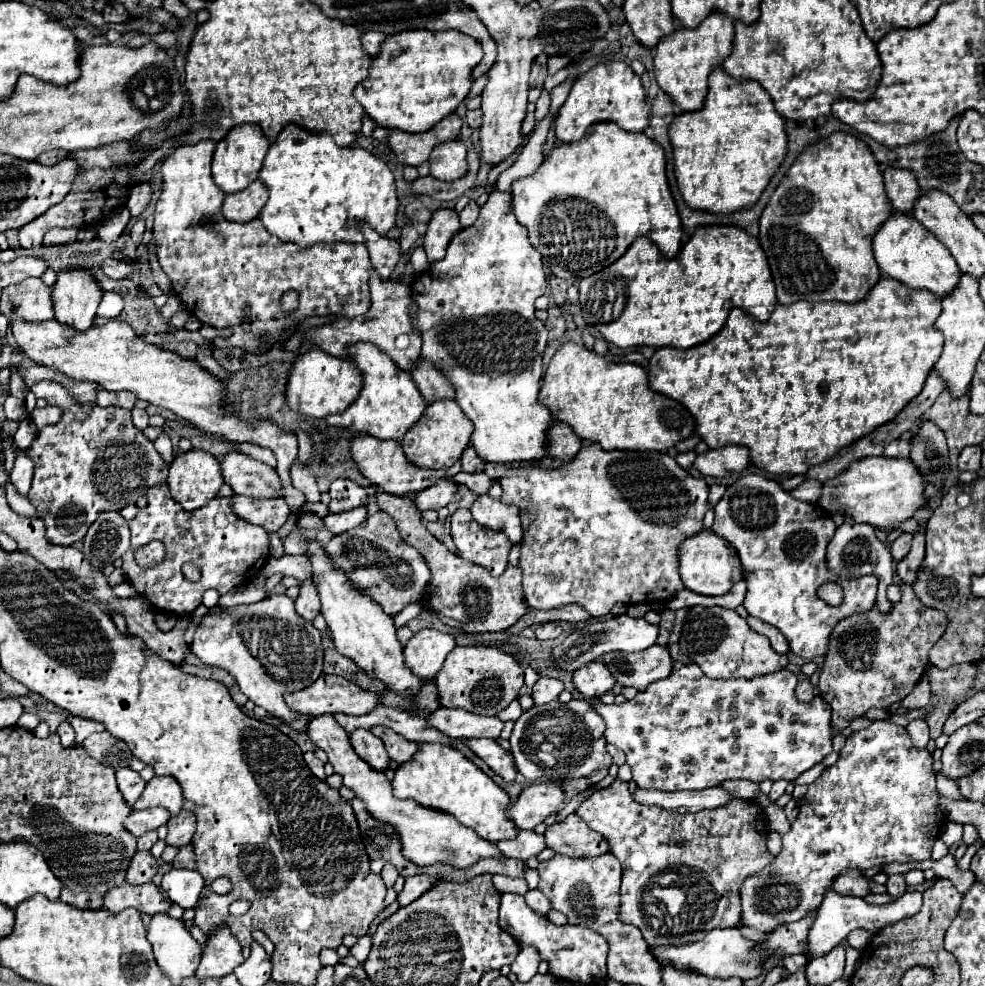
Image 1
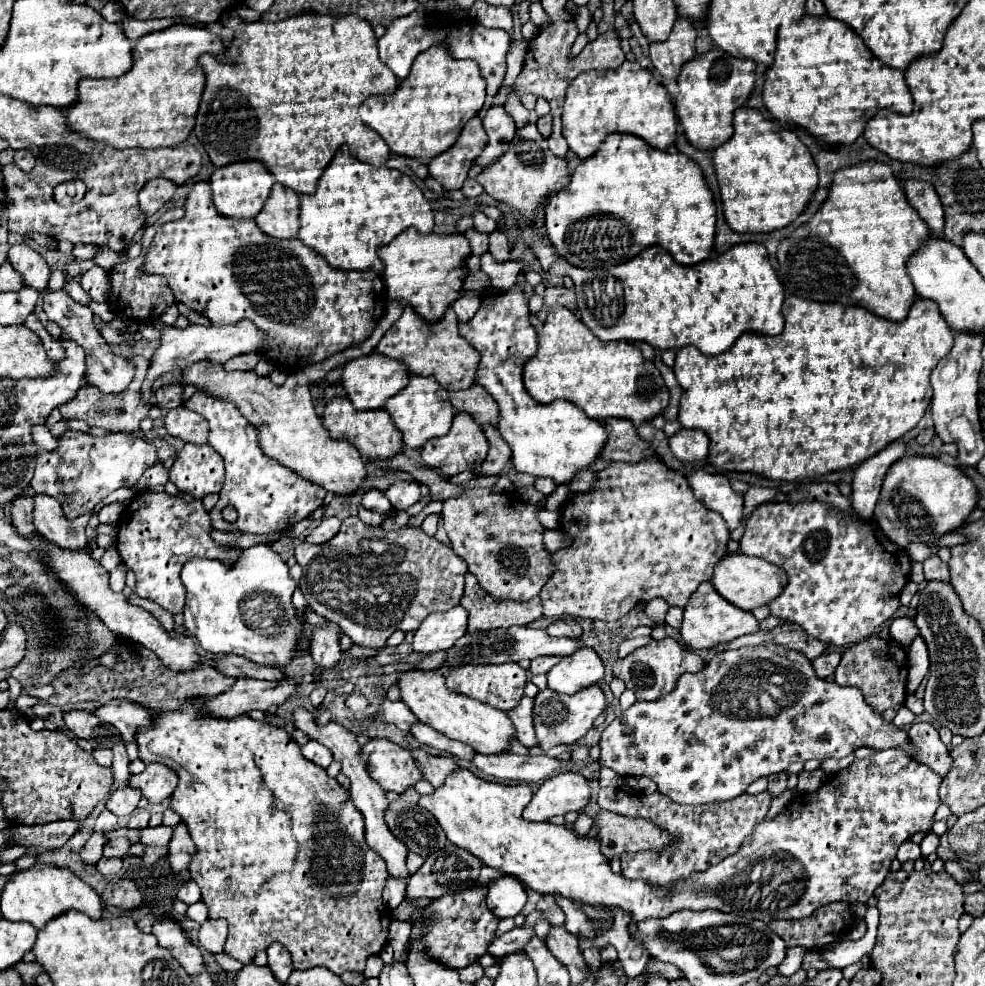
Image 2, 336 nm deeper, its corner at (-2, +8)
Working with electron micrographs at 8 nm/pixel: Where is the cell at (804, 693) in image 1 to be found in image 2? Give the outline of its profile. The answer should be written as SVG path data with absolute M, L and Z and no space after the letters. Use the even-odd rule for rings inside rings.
M829 651L829 653L823 653L821 657L813 659L813 667L821 679L829 679L829 677L833 677L839 661L841 661L841 655L835 651Z

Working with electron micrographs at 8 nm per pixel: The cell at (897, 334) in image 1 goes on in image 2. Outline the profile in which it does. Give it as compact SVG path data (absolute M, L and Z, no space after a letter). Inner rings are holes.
M787 297L783 303L783 317L785 317L785 329L779 337L765 337L757 333L745 333L737 339L737 343L721 355L707 357L699 349L687 345L677 351L675 359L675 377L683 389L681 405L679 405L679 423L683 427L697 427L707 433L709 437L709 463L721 471L739 471L739 473L755 473L765 479L773 481L791 481L797 483L801 479L821 477L831 471L843 471L861 465L865 459L877 455L881 449L885 449L889 443L903 437L907 431L911 431L923 417L925 409L931 403L931 383L929 375L935 369L935 365L951 351L954 343L954 335L951 329L945 325L939 307L935 301L929 299L917 299L903 323L893 323L883 317L877 317L875 313L865 311L859 306L845 306L841 303L826 303L801 299L801 297Z

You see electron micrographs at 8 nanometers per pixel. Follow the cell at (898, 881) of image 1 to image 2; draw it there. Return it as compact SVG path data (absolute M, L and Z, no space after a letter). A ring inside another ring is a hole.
M905 841L901 847L899 847L899 853L897 853L897 859L903 863L903 861L909 861L909 859L919 859L921 857L921 849L917 843L913 841Z

